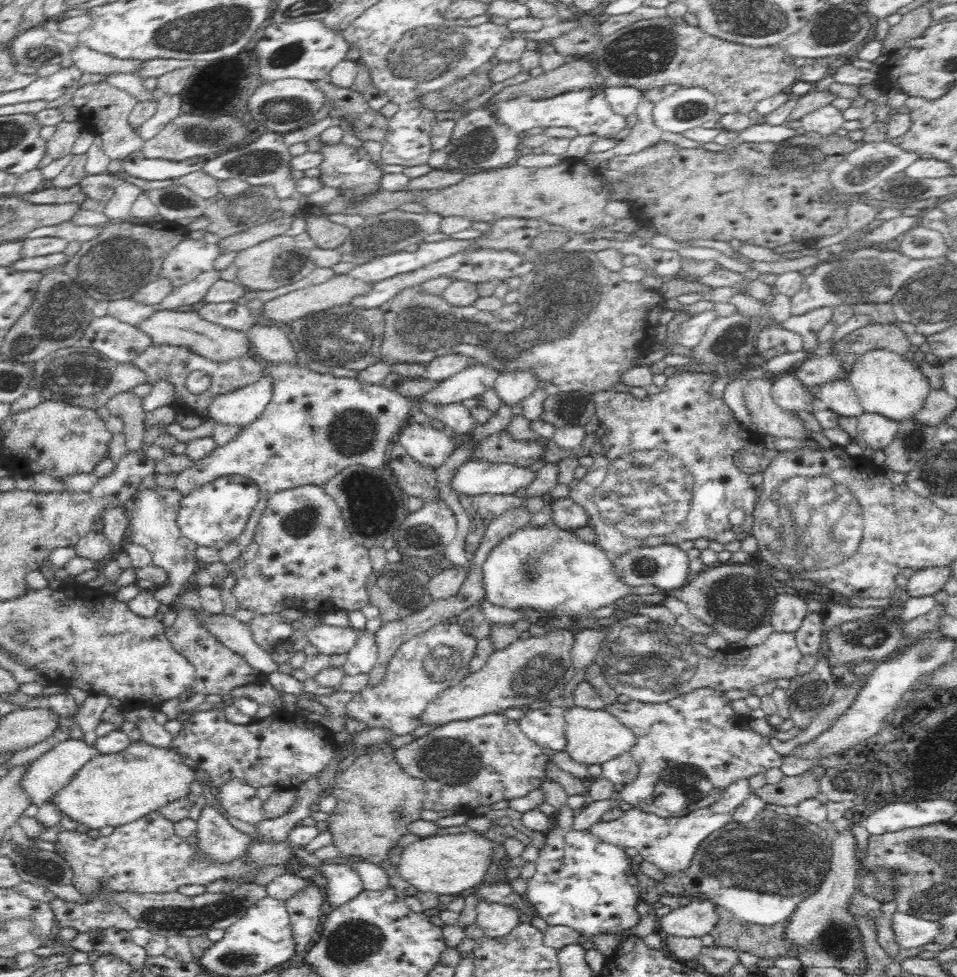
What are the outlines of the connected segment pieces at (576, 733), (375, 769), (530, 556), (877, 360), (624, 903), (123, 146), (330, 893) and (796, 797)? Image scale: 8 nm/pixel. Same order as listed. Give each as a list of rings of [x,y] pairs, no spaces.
[[[582,706],[566,707],[564,708],[564,722],[567,738],[565,751],[574,762],[580,764],[601,765],[621,754],[630,753],[631,748],[636,744],[636,735],[605,708],[590,710]]]
[[[388,744],[384,746],[386,748],[360,755],[345,770],[337,773],[332,781],[333,786],[330,792],[330,795],[336,797],[336,808],[328,813],[326,822],[333,837],[333,845],[336,846],[339,853],[344,856],[362,856],[368,862],[379,864],[389,876],[392,887],[405,892],[406,896],[416,896],[418,889],[406,882],[406,879],[402,879],[396,871],[396,865],[392,865],[387,858],[398,840],[404,834],[411,833],[409,826],[421,819],[420,815],[424,811],[423,803],[426,801],[427,792],[424,782],[408,776],[396,763],[393,750],[388,748]]]
[[[553,523],[542,528],[524,526],[514,534],[502,540],[486,558],[482,566],[483,588],[485,599],[496,606],[511,608],[524,608],[530,606],[534,610],[554,612],[556,616],[570,616],[570,614],[587,614],[604,606],[612,605],[614,600],[629,594],[661,594],[670,595],[670,591],[656,588],[652,585],[628,586],[624,585],[611,569],[611,563],[606,554],[593,544],[581,542],[578,536],[572,536],[566,530],[559,530]]]
[[[872,348],[854,363],[846,379],[856,391],[864,413],[882,414],[903,421],[914,416],[923,406],[931,389],[928,377],[914,361],[904,360],[901,354],[888,348]]]
[[[544,780],[541,786],[545,802],[554,806],[555,814],[545,833],[543,847],[536,858],[536,872],[527,882],[526,896],[538,915],[549,926],[569,926],[578,936],[621,935],[620,943],[627,938],[628,930],[638,924],[641,916],[636,910],[640,896],[638,879],[630,869],[633,858],[616,845],[606,844],[589,830],[573,827],[574,809],[568,806],[568,794],[560,784]]]
[[[105,81],[90,82],[75,92],[71,102],[79,111],[79,118],[87,129],[101,136],[102,150],[110,161],[125,160],[143,147],[144,139],[130,130],[127,115],[135,108],[137,101],[128,92],[109,86]]]
[[[336,863],[323,866],[323,876],[328,880],[324,895],[332,906],[340,906],[363,891],[363,882],[352,864]]]
[[[805,771],[800,775],[782,777],[777,783],[761,786],[755,794],[764,800],[764,803],[777,804],[787,808],[794,808],[804,800],[814,798],[820,792],[822,776],[813,771]]]

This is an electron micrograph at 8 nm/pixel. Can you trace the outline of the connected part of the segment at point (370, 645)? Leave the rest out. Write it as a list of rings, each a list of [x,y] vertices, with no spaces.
[[[366,631],[366,634],[358,640],[358,644],[348,652],[342,670],[352,676],[368,675],[377,663],[377,657],[378,648],[375,642],[375,634]]]

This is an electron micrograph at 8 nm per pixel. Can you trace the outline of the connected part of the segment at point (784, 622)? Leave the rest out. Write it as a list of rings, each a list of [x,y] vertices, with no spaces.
[[[780,591],[773,602],[770,624],[776,632],[795,633],[808,612],[808,605],[794,593]]]

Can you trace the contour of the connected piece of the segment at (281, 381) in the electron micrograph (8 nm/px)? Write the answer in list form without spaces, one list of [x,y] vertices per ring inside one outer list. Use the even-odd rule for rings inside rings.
[[[300,361],[262,362],[260,376],[268,377],[272,385],[270,402],[266,404],[262,414],[250,425],[242,427],[236,438],[232,438],[224,446],[214,448],[208,456],[193,461],[190,468],[177,473],[175,490],[183,496],[192,493],[192,490],[206,482],[212,482],[214,478],[232,474],[251,478],[259,486],[262,500],[254,508],[254,514],[248,520],[244,534],[234,544],[219,551],[219,561],[226,568],[232,566],[232,562],[238,564],[244,550],[254,544],[254,534],[261,515],[266,509],[267,501],[274,494],[306,485],[322,487],[334,474],[338,474],[348,466],[362,465],[372,469],[386,466],[392,436],[398,434],[402,426],[412,421],[410,413],[413,408],[410,407],[406,397],[382,385],[360,382],[353,374],[342,373],[335,376],[331,373],[332,369],[333,366],[330,366],[330,370],[318,370],[318,366],[306,367]]]

